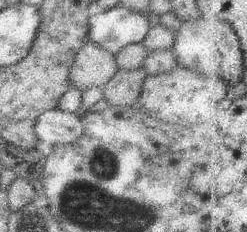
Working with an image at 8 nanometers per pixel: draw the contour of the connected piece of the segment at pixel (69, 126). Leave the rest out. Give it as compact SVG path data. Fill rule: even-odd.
M60 108L48 110L39 115L34 133L50 145L74 144L85 132L81 113L65 112Z

